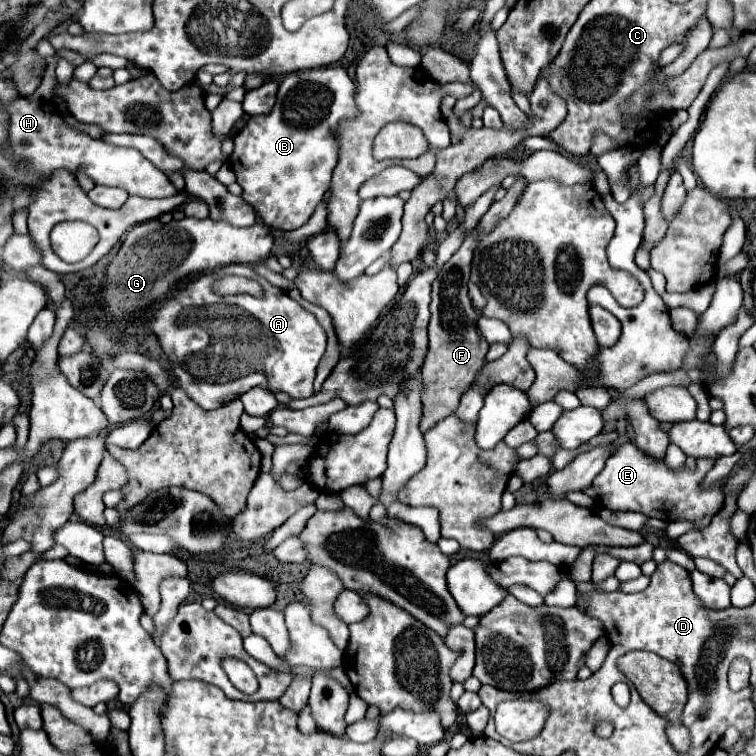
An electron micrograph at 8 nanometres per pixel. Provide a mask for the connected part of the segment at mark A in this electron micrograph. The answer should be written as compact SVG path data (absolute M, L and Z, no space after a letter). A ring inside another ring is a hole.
M230 264L222 270L200 274L188 286L168 294L168 298L154 310L150 328L172 360L176 382L204 410L214 410L230 400L236 400L252 386L266 386L274 392L286 392L290 398L308 398L314 394L312 382L316 378L316 366L326 350L326 334L316 318L294 302L284 290L272 286L266 278L258 276L250 266L244 264ZM228 274L246 276L260 282L264 288L264 298L250 298L250 294L216 294L214 284Z

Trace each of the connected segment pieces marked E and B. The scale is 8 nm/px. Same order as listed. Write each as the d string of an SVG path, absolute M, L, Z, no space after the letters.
M622 442L614 446L610 458L602 472L594 478L592 486L586 488L586 494L594 502L612 512L642 512L650 518L664 518L668 522L690 522L696 530L702 530L710 520L722 510L724 504L724 482L718 480L712 486L704 486L704 476L714 466L712 458L698 458L696 468L688 470L670 470L664 460L650 458L646 452L638 450L634 442Z
M342 66L314 68L288 74L280 82L278 100L272 112L266 116L252 116L246 128L234 134L234 152L230 154L228 164L236 174L236 182L242 186L242 198L254 208L254 212L262 218L266 226L274 230L296 230L306 224L308 218L314 214L324 192L330 188L332 170L338 162L338 144L332 132L344 116L356 114L354 88L354 82Z

